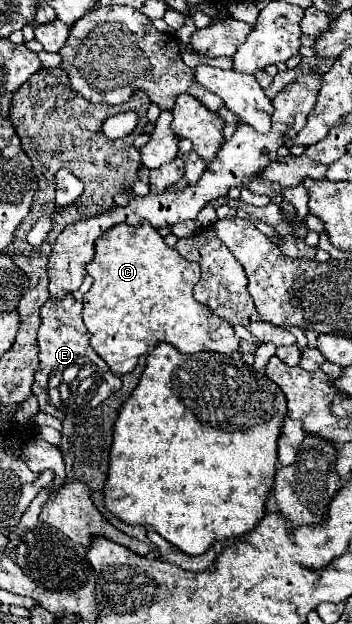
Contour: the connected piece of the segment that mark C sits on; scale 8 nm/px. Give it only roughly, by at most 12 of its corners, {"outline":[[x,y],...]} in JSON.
{"outline":[[150,225],[96,239],[92,349],[130,373],[156,343],[238,349],[192,297],[200,265]]}

